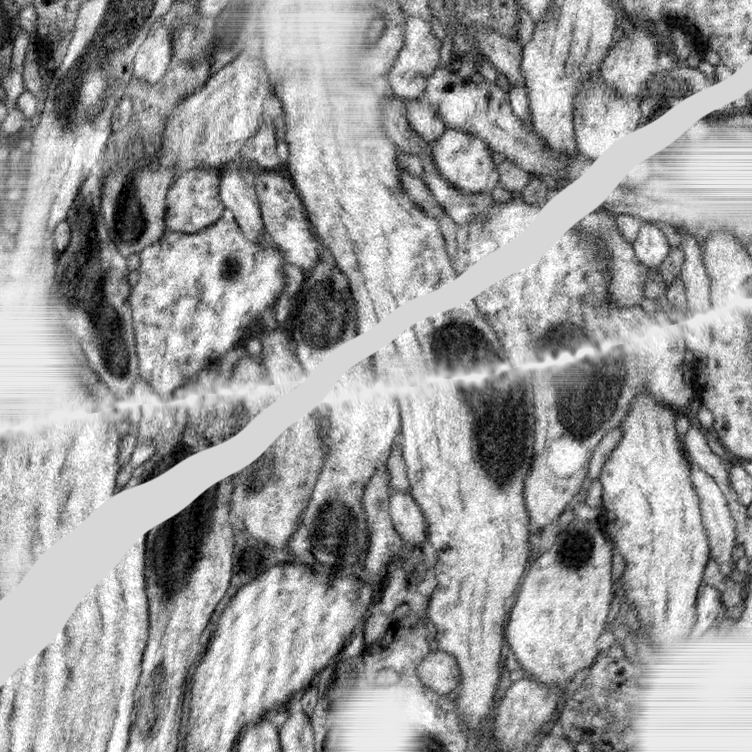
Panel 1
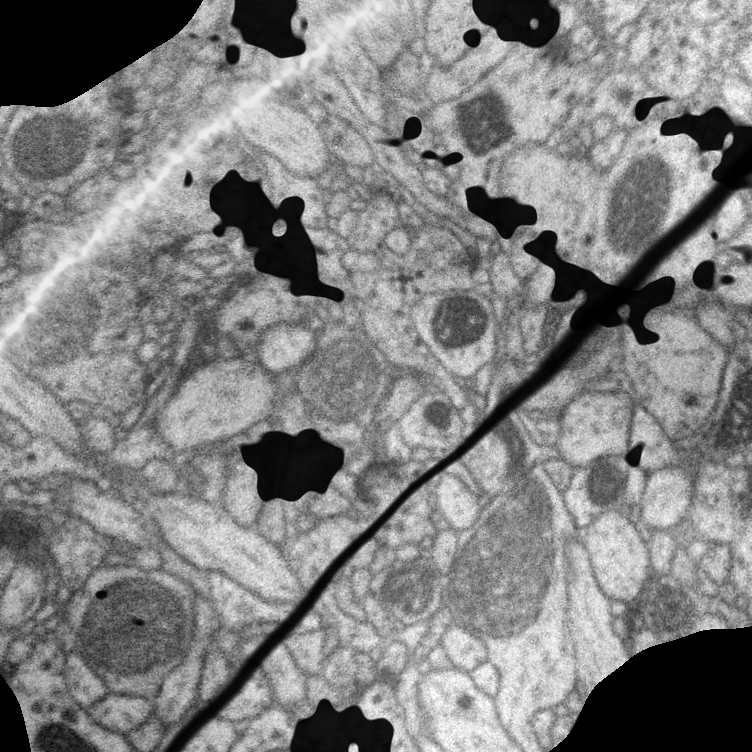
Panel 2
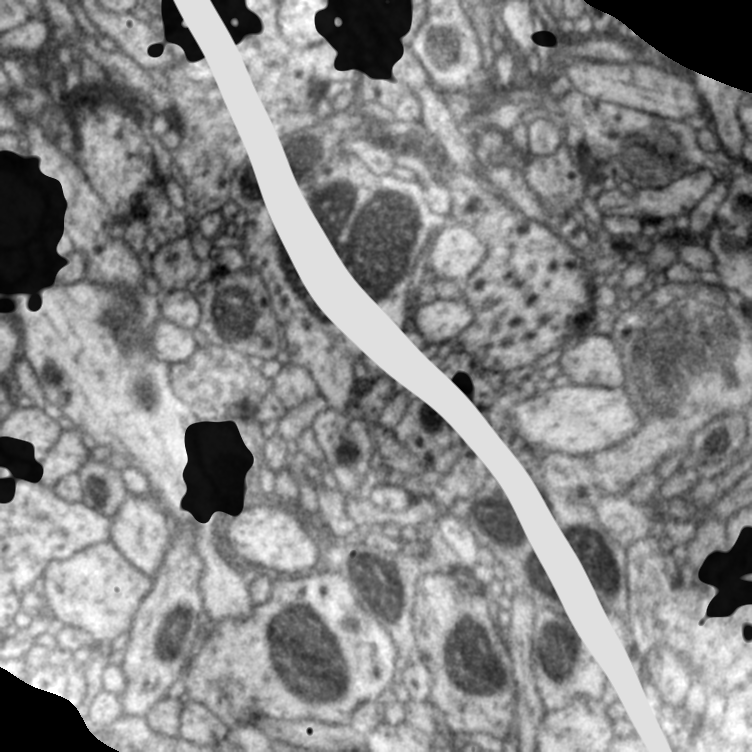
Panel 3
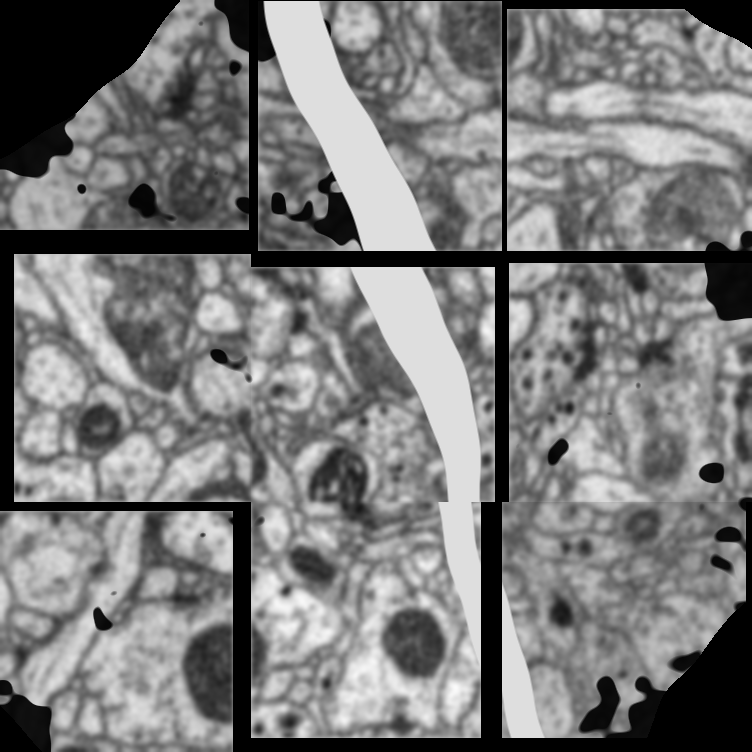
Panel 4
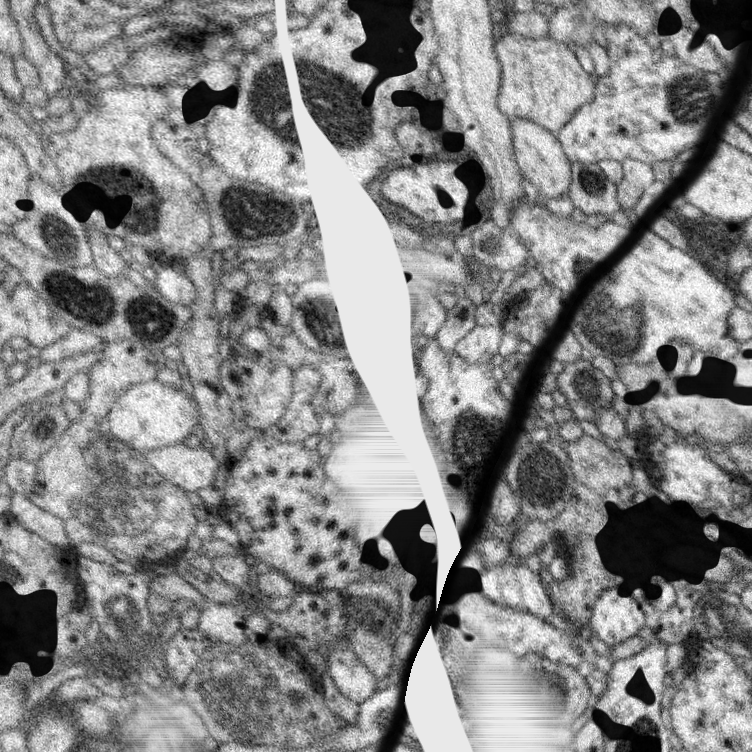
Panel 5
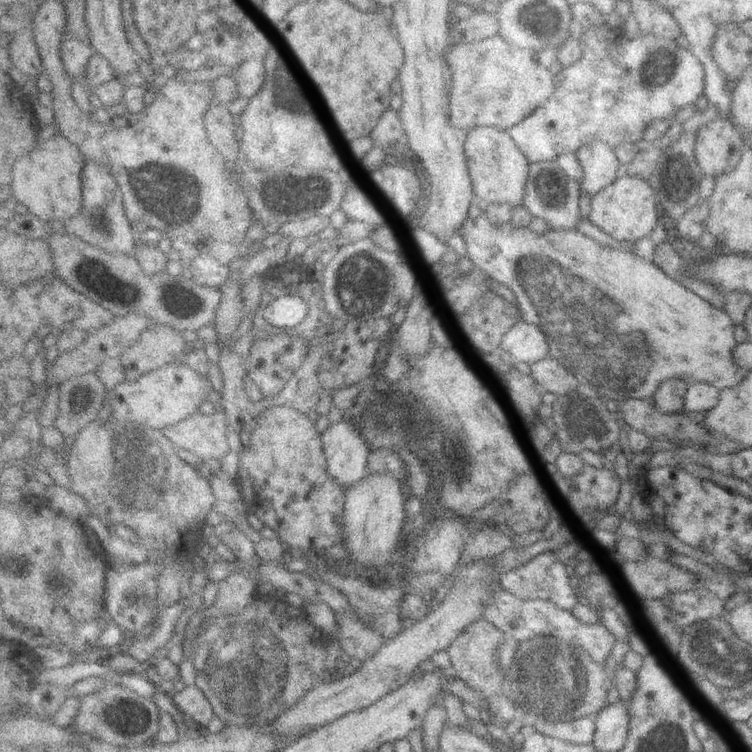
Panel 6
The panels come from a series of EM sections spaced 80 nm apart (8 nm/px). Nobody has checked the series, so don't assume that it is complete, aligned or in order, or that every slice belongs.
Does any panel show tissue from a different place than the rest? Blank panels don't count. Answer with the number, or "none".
1

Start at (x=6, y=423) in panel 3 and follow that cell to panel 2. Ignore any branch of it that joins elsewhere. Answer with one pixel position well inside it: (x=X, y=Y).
(x=616, y=554)

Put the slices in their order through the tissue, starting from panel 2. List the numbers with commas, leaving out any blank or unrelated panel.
2, 4, 6, 5, 3

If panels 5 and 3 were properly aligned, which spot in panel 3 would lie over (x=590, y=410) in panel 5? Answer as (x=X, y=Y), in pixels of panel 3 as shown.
(x=181, y=236)

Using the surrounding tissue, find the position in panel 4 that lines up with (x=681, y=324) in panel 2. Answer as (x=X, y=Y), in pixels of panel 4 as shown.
(x=73, y=608)

